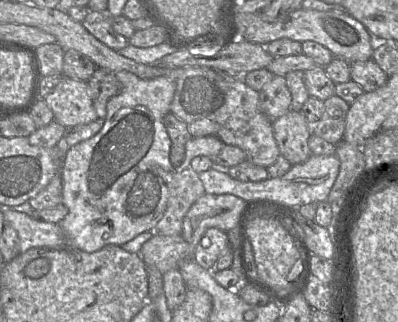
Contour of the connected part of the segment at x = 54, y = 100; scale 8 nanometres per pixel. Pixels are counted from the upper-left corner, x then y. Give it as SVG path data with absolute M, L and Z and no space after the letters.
M64 78L51 93L44 97L44 101L53 112L55 121L65 128L88 124L98 118L87 82L81 80Z

